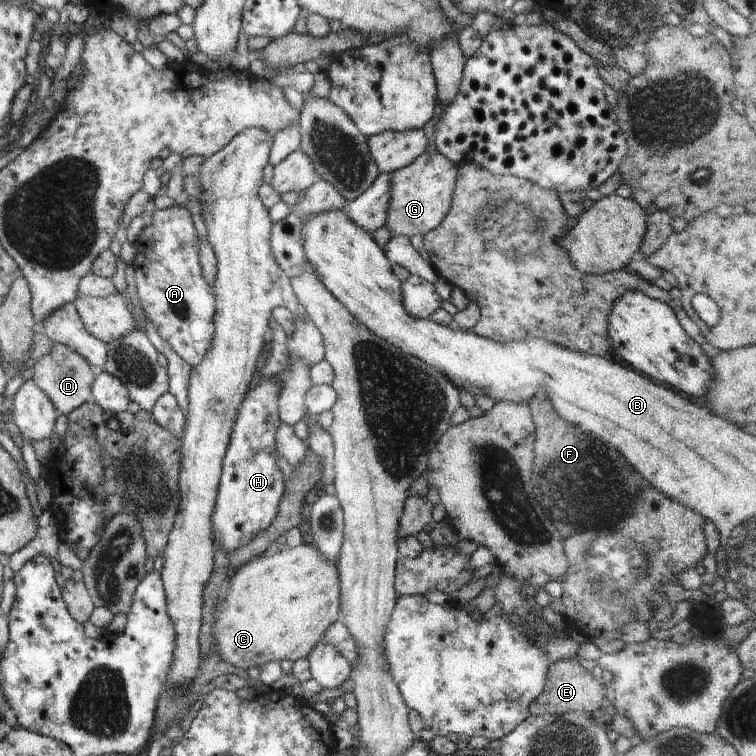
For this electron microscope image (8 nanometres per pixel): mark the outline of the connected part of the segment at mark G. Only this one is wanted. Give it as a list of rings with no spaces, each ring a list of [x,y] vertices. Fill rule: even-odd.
[[[422,153],[412,164],[391,173],[387,228],[393,235],[418,236],[434,230],[450,210],[458,180],[458,165],[442,154]]]

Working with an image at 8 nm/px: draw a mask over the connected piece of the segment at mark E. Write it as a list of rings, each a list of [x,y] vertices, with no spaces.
[[[578,656],[551,663],[548,666],[548,674],[546,674],[546,686],[530,705],[530,715],[564,715],[565,713],[577,715],[584,710],[592,713],[605,706],[601,687],[601,682],[592,676],[591,666],[583,662]]]

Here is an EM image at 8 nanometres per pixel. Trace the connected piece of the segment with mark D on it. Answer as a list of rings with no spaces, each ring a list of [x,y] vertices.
[[[53,342],[53,344],[52,352],[46,354],[44,358],[36,360],[33,365],[32,380],[40,386],[40,390],[44,390],[44,394],[50,398],[57,412],[67,415],[72,410],[76,410],[82,404],[92,400],[91,386],[96,373],[80,354],[76,354],[74,350],[70,350],[68,346],[63,344],[58,344],[58,342]]]

